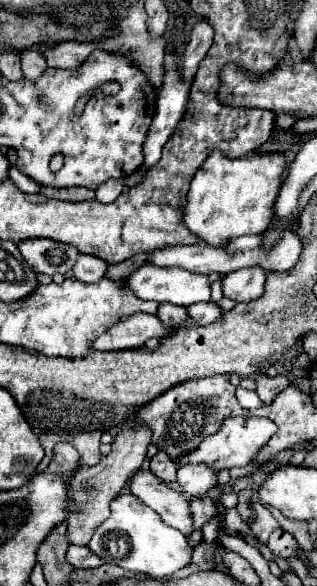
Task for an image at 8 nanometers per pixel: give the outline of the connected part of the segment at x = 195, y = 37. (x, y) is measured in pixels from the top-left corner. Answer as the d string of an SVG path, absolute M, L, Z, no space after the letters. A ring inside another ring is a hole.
M196 23L194 29L190 31L190 39L184 47L184 63L182 63L184 81L190 83L194 79L194 73L198 71L202 57L206 57L212 45L212 37L214 37L214 31L208 23Z

